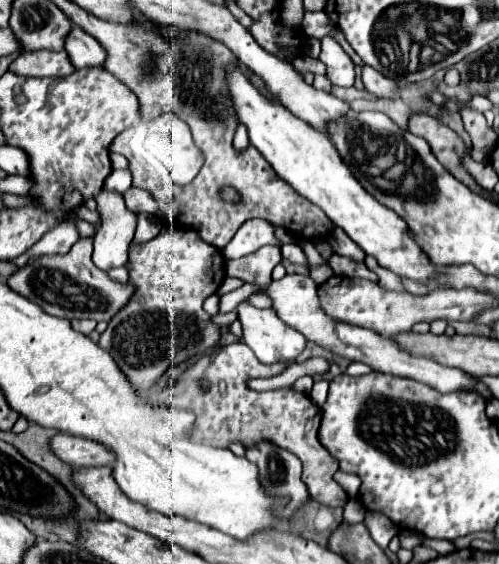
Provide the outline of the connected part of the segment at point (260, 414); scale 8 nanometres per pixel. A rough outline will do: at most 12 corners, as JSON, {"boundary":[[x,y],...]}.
{"boundary":[[245,342],[221,346],[161,394],[191,408],[205,444],[265,438],[303,462],[311,498],[343,508],[321,408],[291,388],[255,392]]}

